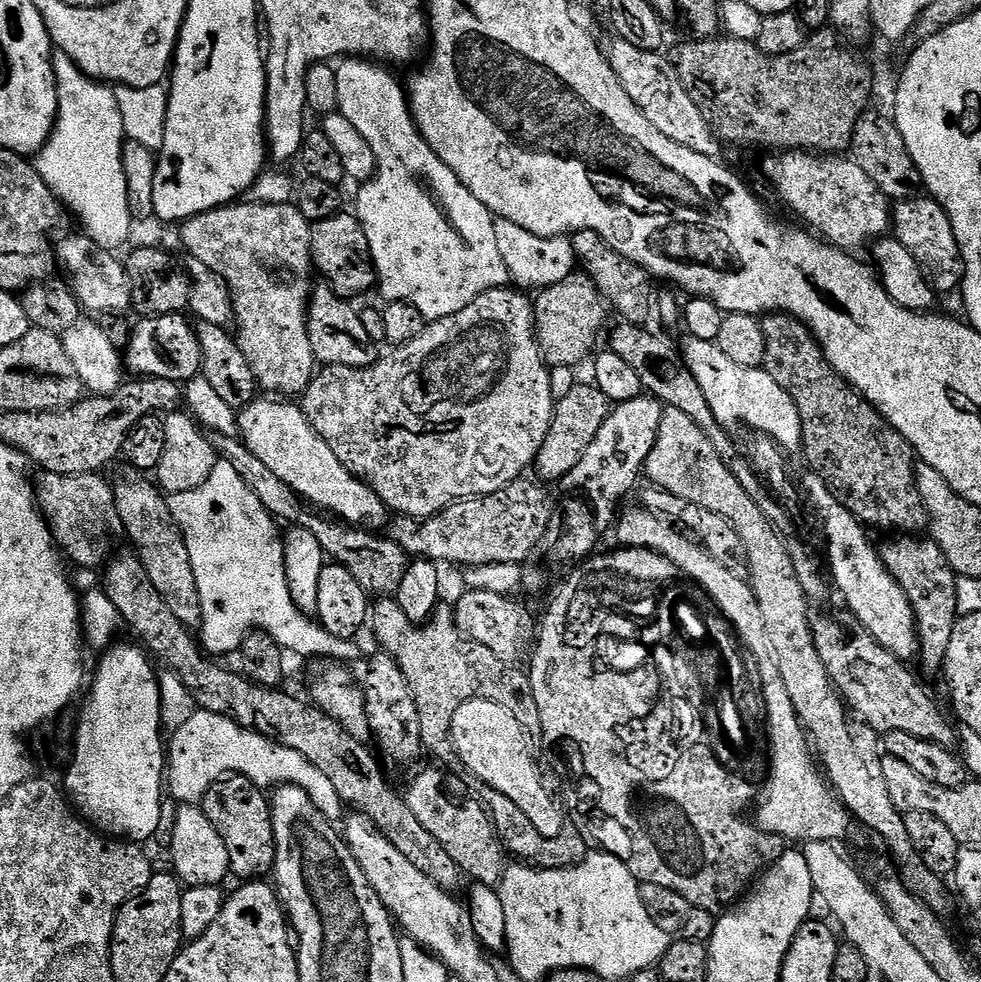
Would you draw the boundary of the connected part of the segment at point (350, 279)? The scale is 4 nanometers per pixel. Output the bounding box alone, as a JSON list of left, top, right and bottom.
[312,210,376,296]

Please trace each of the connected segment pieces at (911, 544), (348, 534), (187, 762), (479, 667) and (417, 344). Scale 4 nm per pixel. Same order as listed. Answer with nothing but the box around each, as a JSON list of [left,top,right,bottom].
[[878,534,958,661],[210,432,406,594],[166,710,342,822],[370,598,539,765],[298,286,554,516]]

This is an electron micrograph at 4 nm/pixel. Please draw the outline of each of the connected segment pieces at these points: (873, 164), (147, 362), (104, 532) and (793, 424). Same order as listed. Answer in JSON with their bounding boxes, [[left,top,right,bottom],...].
[[850,110,921,201],[126,312,202,382],[34,471,114,568],[678,335,801,446]]

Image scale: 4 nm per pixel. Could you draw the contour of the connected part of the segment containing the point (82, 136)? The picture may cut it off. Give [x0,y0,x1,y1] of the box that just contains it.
[35,50,134,250]

